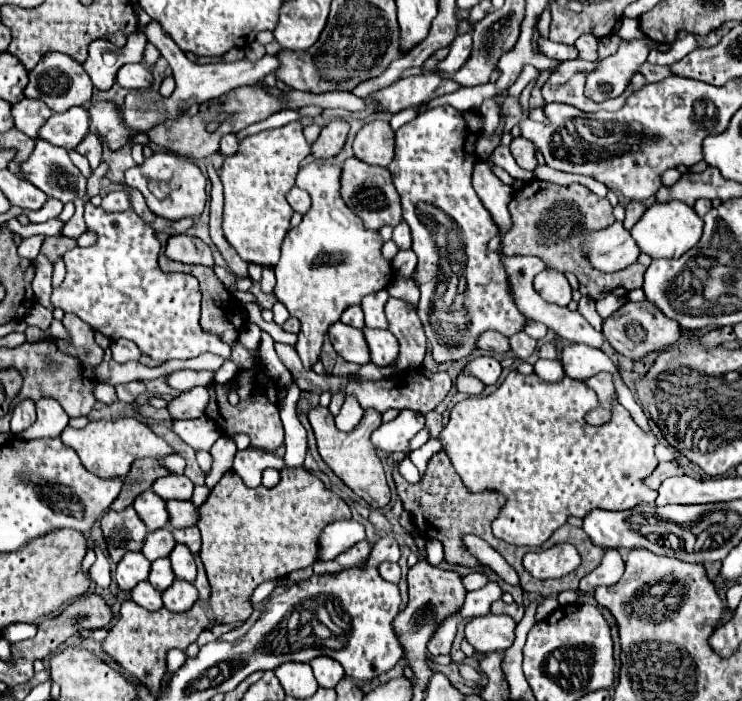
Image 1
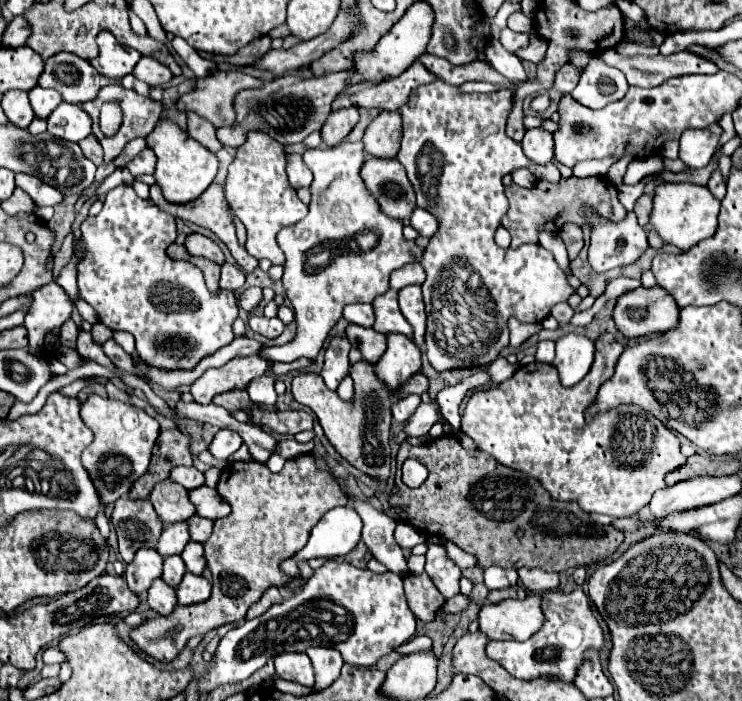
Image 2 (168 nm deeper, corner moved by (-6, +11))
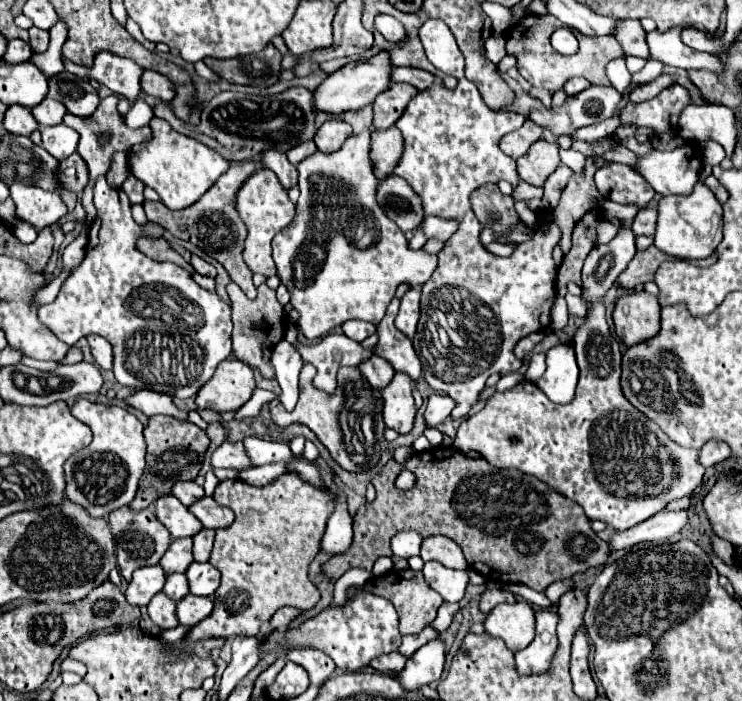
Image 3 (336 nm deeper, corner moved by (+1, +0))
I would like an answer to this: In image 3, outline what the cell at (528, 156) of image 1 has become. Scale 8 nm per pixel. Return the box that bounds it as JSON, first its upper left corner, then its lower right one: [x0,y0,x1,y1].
[517,139,561,187]

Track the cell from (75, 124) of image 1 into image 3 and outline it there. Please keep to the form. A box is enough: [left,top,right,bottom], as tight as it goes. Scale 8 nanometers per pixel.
[41,123,79,161]

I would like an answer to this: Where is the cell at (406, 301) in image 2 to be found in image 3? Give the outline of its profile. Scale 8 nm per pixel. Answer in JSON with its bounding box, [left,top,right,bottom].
[395,289,421,337]

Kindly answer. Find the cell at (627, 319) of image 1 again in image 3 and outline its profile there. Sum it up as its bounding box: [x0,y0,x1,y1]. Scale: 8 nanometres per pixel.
[613,293,659,345]

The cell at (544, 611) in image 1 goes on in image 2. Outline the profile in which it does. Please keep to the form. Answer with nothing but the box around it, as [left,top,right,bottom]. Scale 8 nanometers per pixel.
[478,594,542,640]

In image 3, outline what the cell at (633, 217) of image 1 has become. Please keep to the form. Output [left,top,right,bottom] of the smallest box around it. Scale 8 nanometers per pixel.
[633,207,657,235]

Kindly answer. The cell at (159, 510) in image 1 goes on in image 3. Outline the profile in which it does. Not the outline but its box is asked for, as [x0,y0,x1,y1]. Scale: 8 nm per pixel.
[155,495,203,539]

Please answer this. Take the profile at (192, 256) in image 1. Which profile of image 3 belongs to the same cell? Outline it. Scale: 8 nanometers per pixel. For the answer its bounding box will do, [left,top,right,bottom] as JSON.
[191,255,217,277]

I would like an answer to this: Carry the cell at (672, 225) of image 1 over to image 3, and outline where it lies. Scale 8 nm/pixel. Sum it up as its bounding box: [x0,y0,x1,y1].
[655,181,723,259]

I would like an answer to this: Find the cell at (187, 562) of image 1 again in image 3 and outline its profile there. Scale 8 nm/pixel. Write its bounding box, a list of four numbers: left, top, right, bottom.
[187,563,219,597]

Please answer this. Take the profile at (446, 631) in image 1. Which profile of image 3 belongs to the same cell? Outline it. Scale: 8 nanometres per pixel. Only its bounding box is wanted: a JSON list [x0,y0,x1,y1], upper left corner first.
[423,561,469,601]

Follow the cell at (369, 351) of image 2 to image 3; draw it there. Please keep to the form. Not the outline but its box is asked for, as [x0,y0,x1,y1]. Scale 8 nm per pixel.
[359,357,395,389]

